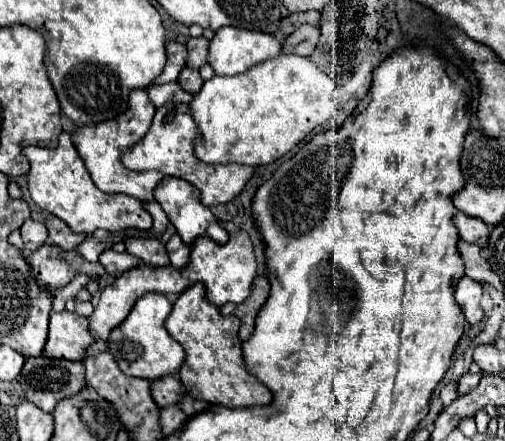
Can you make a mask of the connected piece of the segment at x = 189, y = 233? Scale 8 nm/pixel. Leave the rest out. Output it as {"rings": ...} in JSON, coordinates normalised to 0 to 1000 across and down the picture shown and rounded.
{"rings":[[[327,399],[323,417],[315,417],[315,426],[307,426],[303,440],[307,440],[307,454],[319,463],[319,472],[327,476],[331,494],[339,499],[339,508],[350,517],[350,531],[362,535],[366,553],[382,553],[382,544],[394,540],[394,535],[414,535],[414,540],[422,540],[434,553],[450,549],[450,540],[453,540],[450,526],[430,508],[430,499],[418,485],[418,476],[394,458],[398,449],[394,449],[394,431],[386,422],[370,417],[358,404]]]}

